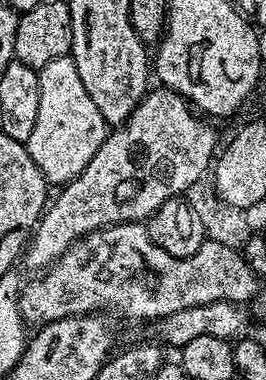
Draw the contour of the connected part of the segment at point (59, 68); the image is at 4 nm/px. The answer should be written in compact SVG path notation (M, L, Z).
M72 54L59 57L59 61L51 61L51 65L40 68L39 114L27 146L31 161L35 161L46 180L50 184L64 185L83 173L83 169L87 169L87 161L95 157L106 134L103 113L99 113L99 105L91 101L91 96L83 86Z

